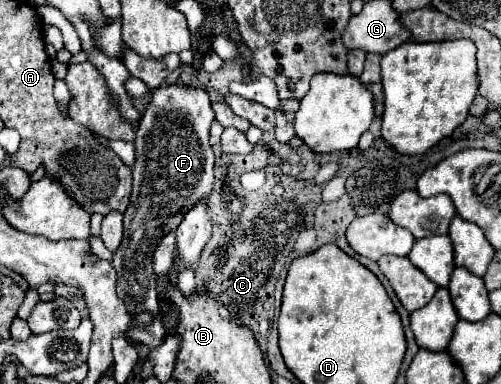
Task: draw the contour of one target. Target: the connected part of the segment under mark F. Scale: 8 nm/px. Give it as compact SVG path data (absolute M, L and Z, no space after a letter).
M160 85L152 89L150 101L142 113L138 131L136 131L136 163L132 167L134 185L130 195L130 205L124 213L124 239L118 251L114 253L114 269L118 273L118 297L126 301L130 313L138 315L142 311L158 311L158 291L156 291L156 277L152 271L152 255L156 251L158 241L176 231L182 223L186 211L198 203L198 199L208 199L214 183L214 153L210 147L210 125L214 121L212 101L206 89L198 85Z

